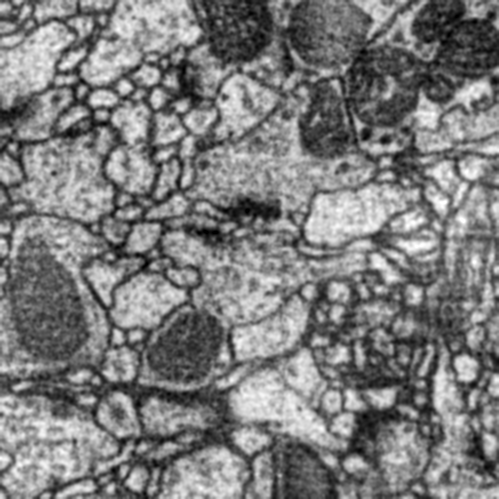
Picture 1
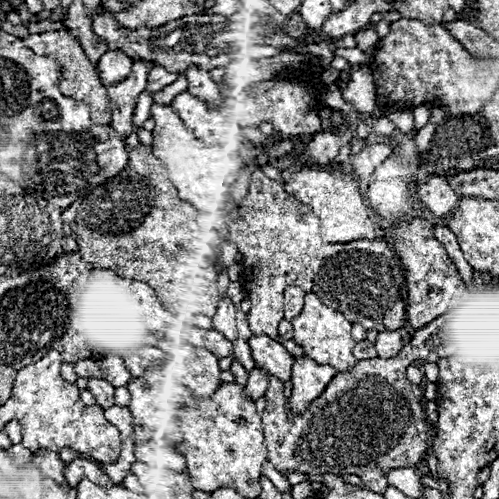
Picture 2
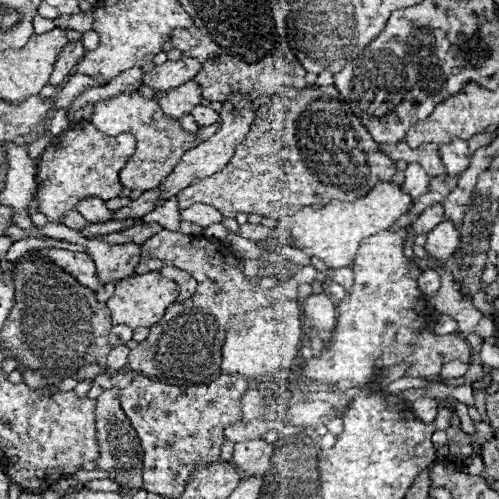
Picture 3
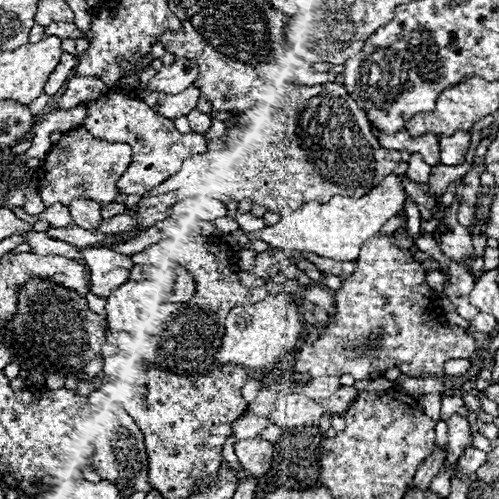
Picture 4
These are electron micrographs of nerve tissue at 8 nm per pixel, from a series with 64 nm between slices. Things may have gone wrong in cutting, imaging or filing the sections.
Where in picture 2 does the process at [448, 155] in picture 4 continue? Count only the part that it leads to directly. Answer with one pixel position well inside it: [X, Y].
[115, 65]

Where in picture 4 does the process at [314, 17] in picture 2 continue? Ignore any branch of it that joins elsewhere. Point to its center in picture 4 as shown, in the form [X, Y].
[456, 366]

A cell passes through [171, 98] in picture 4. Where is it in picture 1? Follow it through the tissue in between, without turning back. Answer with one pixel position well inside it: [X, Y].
[168, 127]

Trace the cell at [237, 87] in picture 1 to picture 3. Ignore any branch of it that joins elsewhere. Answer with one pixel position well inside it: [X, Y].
[237, 114]

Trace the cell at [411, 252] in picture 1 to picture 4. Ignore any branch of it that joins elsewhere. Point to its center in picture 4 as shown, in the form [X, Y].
[457, 245]

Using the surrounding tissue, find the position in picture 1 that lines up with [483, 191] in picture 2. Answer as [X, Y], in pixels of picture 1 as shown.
[247, 488]

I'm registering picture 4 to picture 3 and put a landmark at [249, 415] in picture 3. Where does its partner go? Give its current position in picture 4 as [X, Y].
[252, 408]

